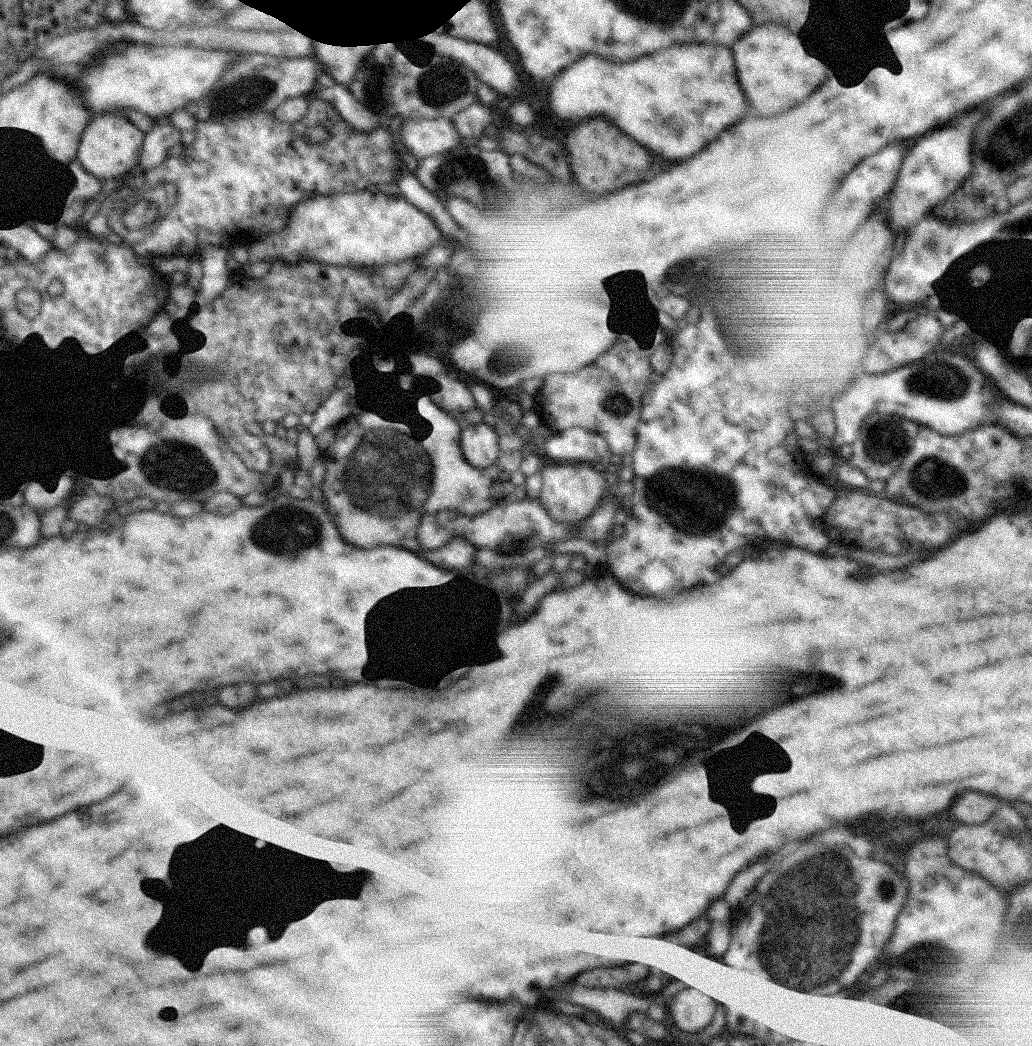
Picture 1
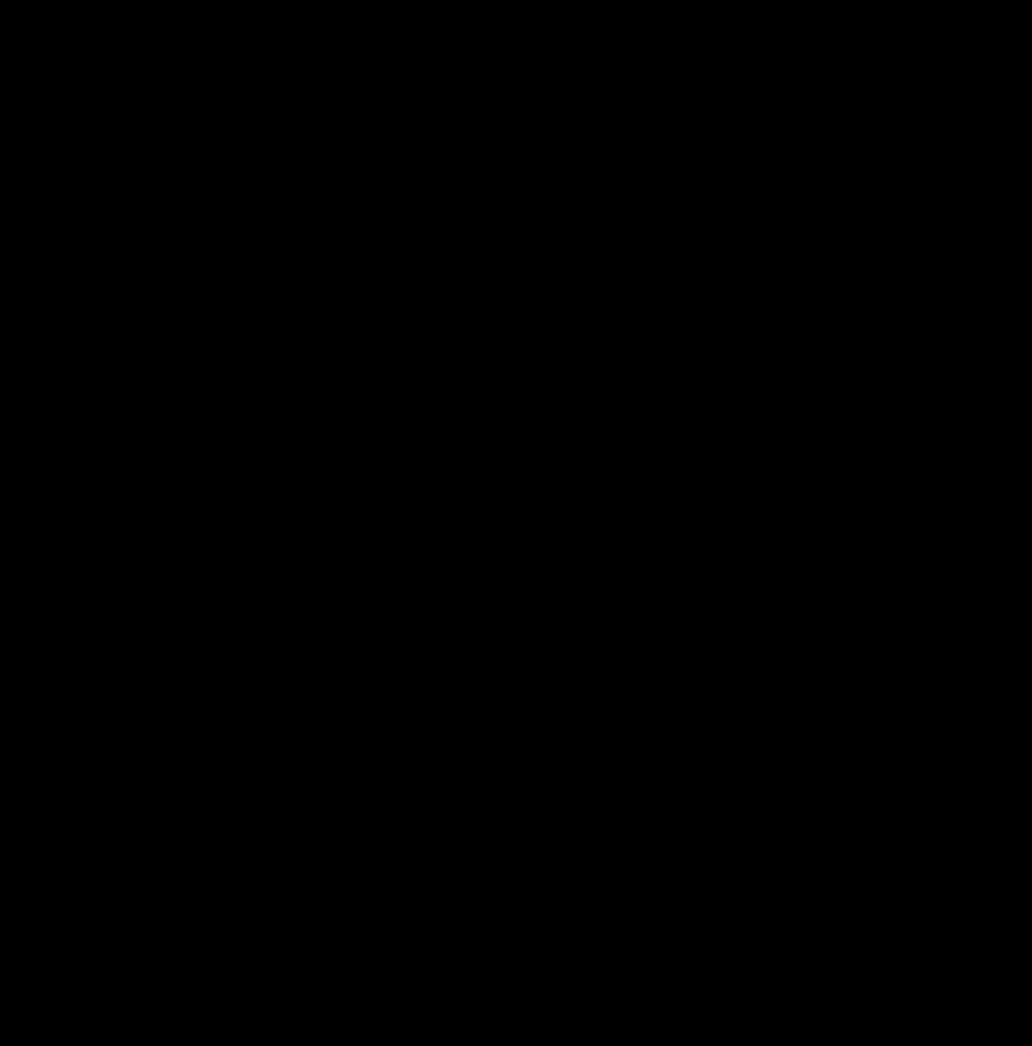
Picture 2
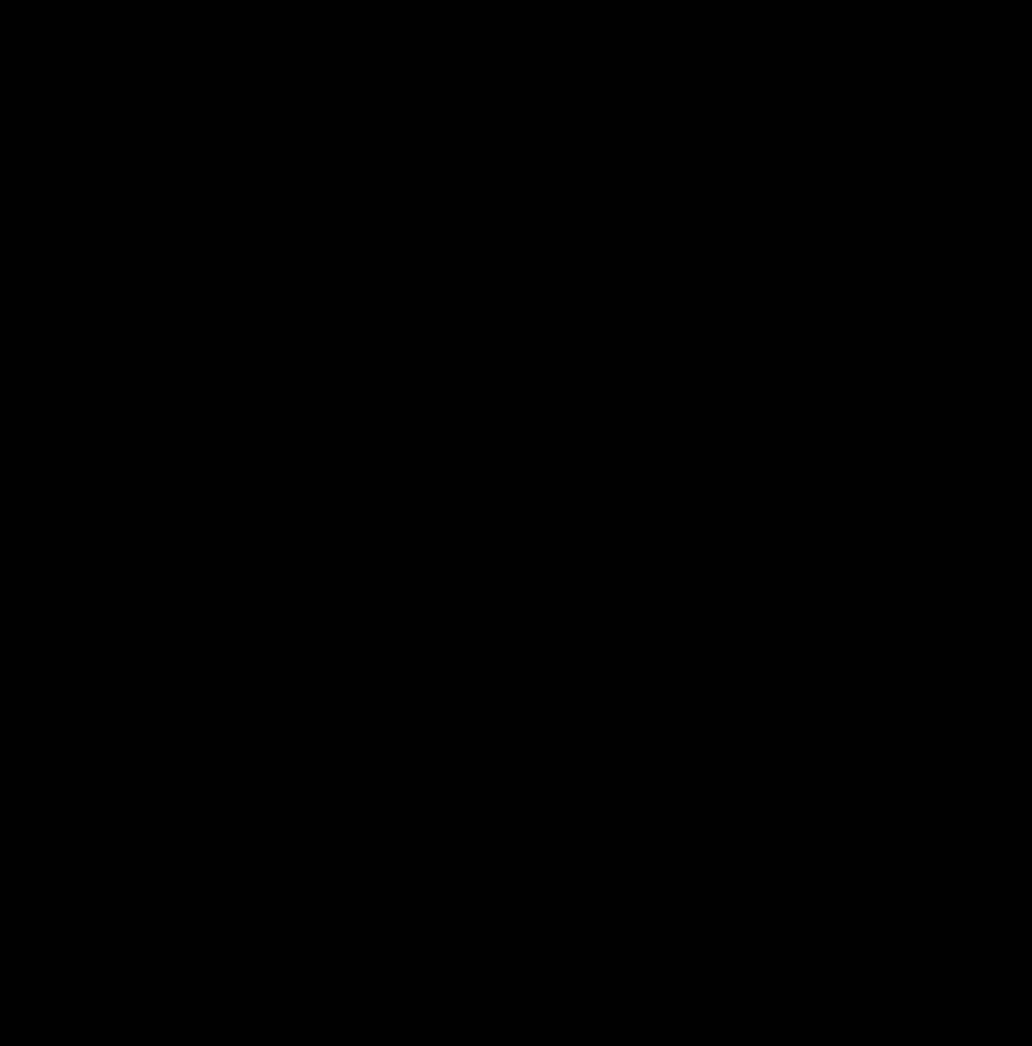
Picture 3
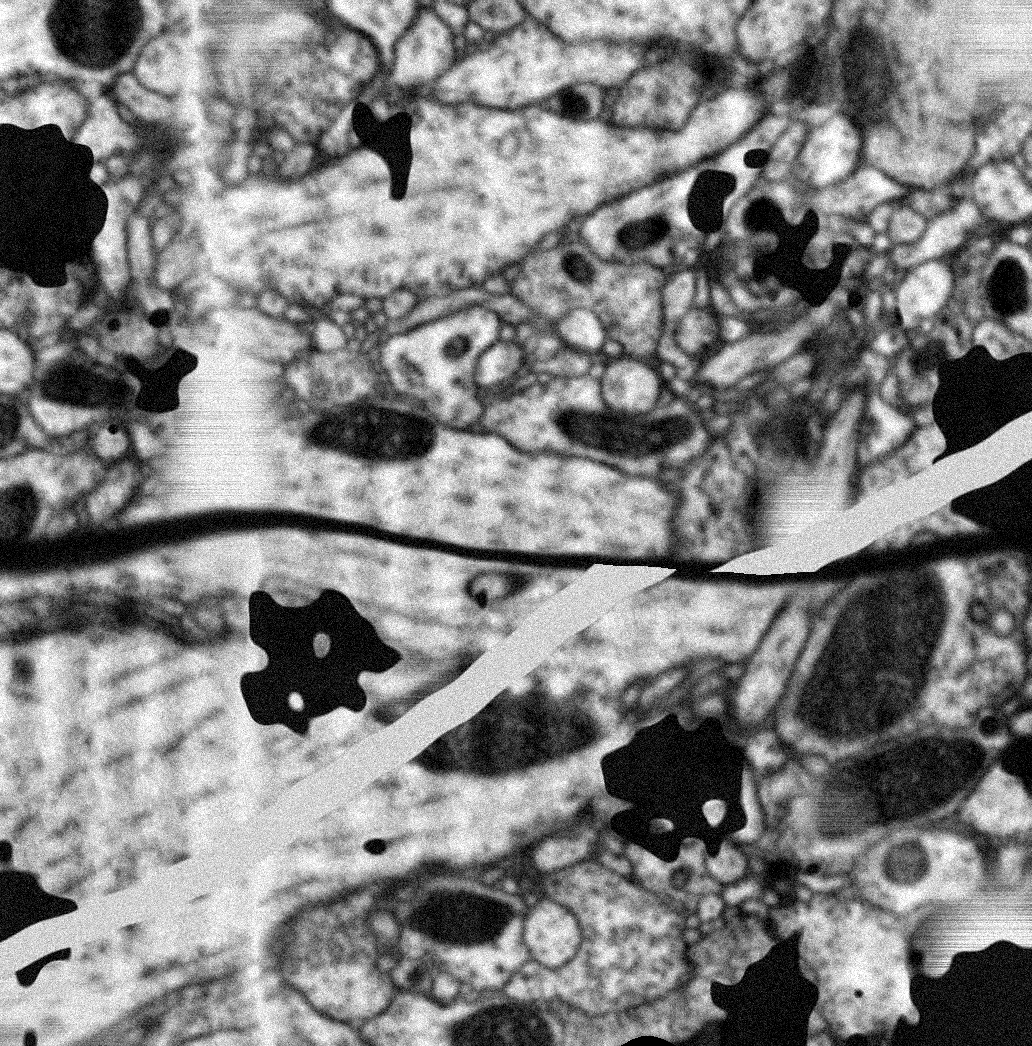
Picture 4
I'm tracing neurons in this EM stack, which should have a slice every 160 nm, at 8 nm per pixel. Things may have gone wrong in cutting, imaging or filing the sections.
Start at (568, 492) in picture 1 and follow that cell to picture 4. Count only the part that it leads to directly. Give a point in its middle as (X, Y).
(628, 386)

